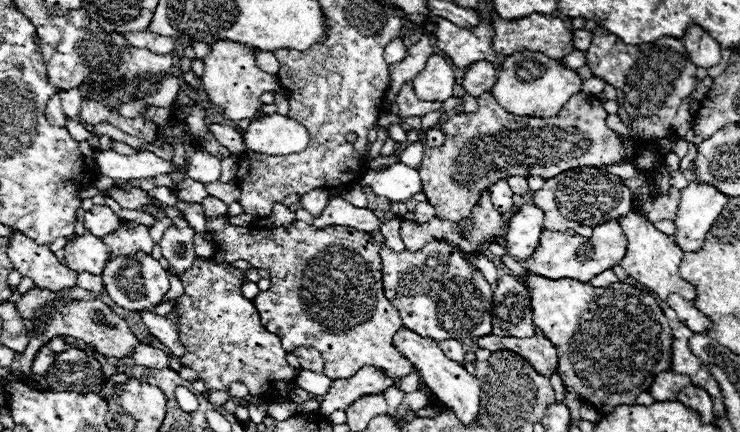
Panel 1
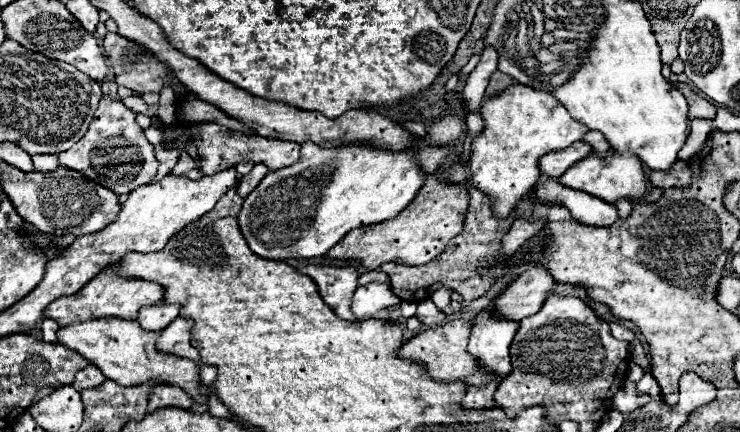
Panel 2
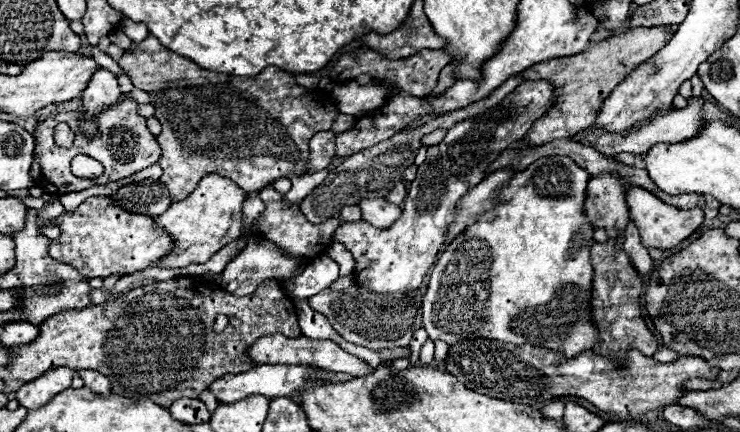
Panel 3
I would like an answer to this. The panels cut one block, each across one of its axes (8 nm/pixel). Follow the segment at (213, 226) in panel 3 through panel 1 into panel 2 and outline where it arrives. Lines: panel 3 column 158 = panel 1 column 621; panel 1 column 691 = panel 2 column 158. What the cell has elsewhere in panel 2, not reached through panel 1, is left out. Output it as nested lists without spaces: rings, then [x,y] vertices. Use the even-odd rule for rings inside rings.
[[[118,266],[104,268],[90,284],[86,284],[78,294],[70,298],[58,298],[58,302],[52,302],[44,318],[54,318],[60,326],[68,326],[72,322],[86,322],[86,320],[98,320],[98,318],[124,318],[124,320],[136,320],[138,310],[142,306],[156,304],[158,300],[164,298],[164,286],[138,280],[138,278],[122,278],[118,274]]]

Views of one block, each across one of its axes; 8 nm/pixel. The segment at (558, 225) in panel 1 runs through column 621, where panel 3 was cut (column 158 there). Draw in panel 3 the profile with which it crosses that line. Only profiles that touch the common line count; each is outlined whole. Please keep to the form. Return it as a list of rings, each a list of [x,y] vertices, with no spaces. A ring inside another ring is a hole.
[[[152,178],[126,184],[118,188],[114,194],[110,194],[108,198],[118,206],[122,206],[124,210],[130,210],[132,214],[144,214],[150,218],[164,214],[172,204],[166,184]]]

